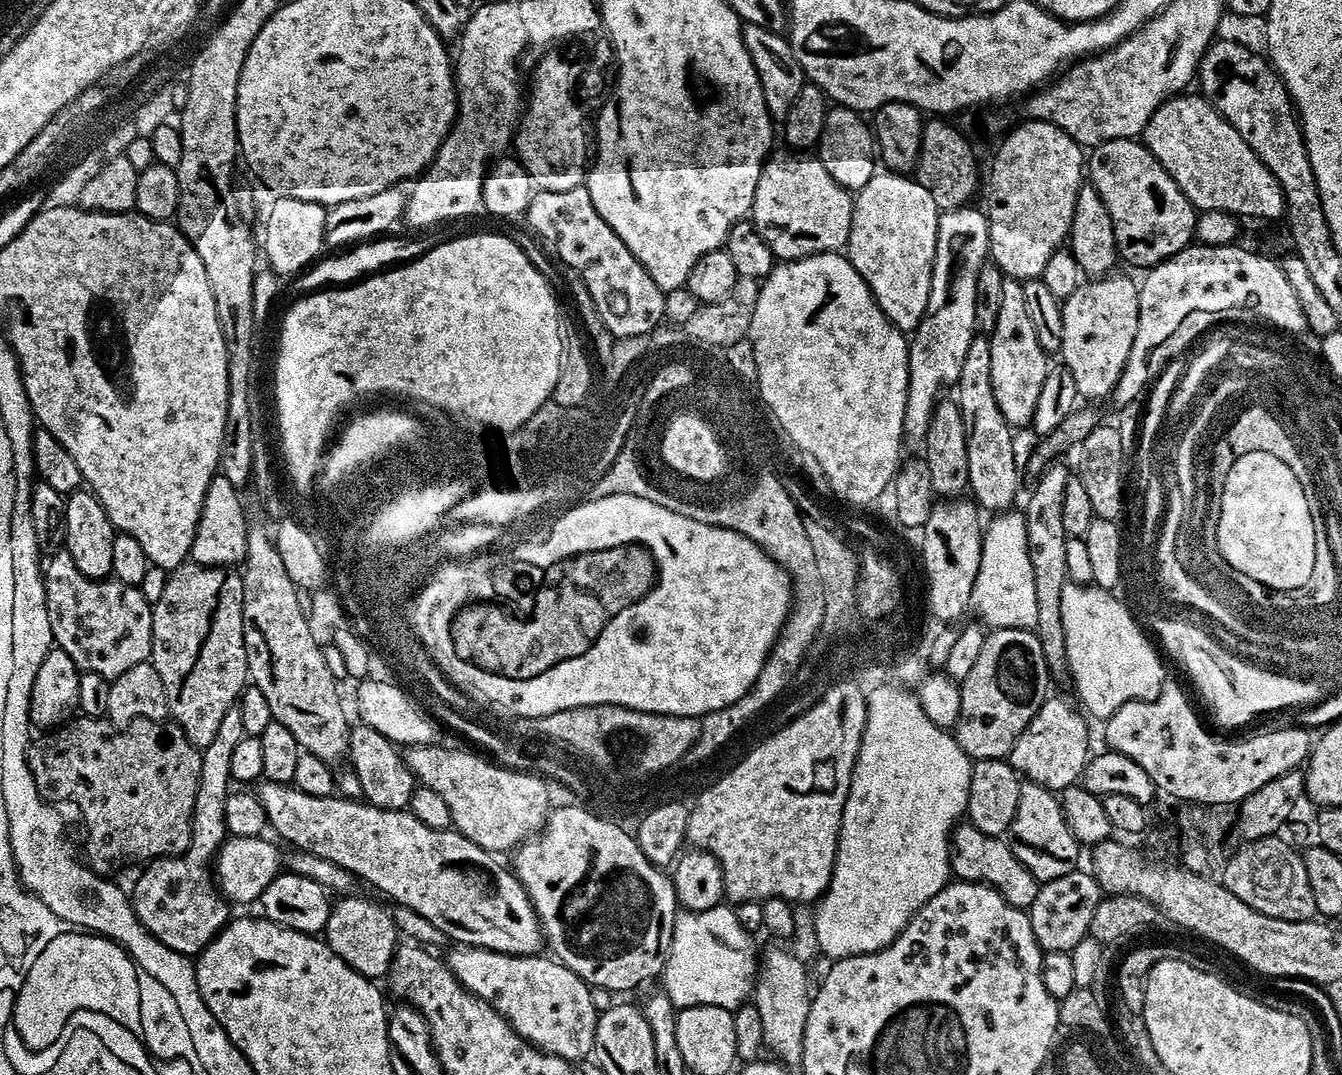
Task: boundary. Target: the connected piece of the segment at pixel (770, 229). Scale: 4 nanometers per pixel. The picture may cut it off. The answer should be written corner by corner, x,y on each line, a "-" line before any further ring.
808,154
788,155
792,156
773,155
764,165
750,217
756,232
764,239
766,246
770,246
770,250
780,262
803,261
811,256
830,252
830,228
842,228
838,224
852,224
854,214
850,214
848,210
856,210
853,193
838,183
823,159
811,160
811,155

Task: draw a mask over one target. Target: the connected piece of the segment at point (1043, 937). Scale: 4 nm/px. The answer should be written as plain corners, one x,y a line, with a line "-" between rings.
1077,870
1057,880
1049,880
1041,887
1034,906
1030,909
1034,934
1040,947
1048,954
1072,954
1085,939
1089,939
1098,906
1106,893
1091,871

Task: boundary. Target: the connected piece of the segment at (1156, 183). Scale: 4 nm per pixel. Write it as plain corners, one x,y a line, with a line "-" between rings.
1139,139
1106,142
1090,156
1090,184
1102,198
1116,230
1119,255
1143,270
1157,268
1193,243
1198,213
1178,182

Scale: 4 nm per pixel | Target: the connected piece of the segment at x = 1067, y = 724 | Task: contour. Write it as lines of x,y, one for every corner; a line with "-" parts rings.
1049,698
1042,706
1038,718
1030,722
1010,757
1012,769
1025,781
1041,784
1057,794
1063,793
1066,788
1077,787
1083,781
1089,761
1088,724
1083,714
1071,708
1066,701
1056,698

